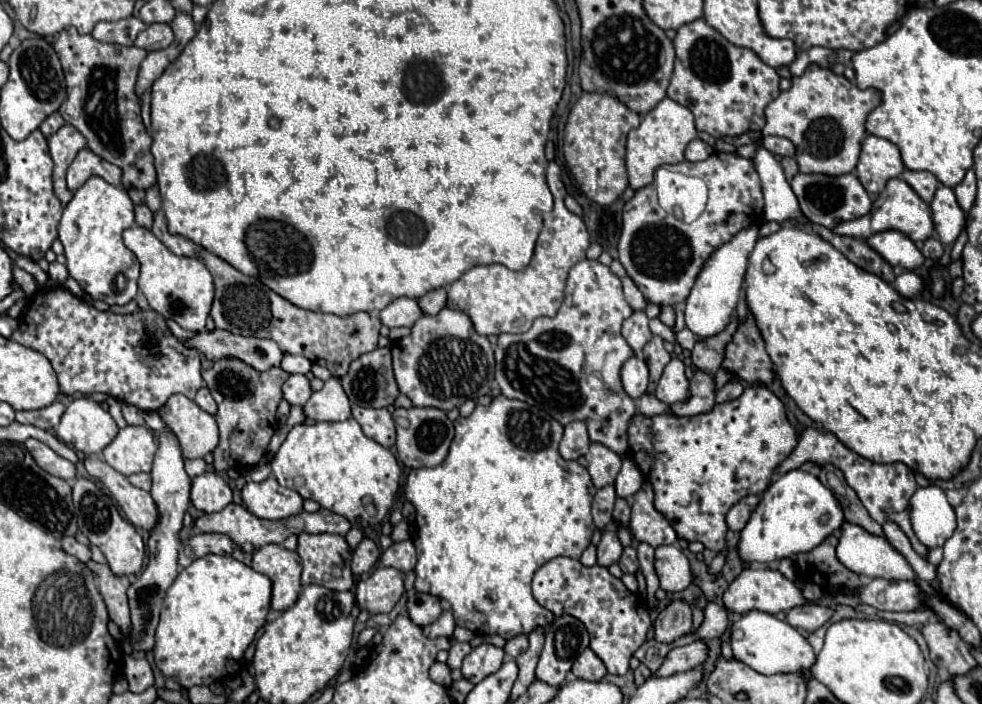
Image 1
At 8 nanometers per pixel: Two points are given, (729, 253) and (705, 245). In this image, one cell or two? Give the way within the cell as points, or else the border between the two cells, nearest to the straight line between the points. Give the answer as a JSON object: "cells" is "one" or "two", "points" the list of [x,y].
{"cells":"two","points":[[687,297],[703,265],[718,248],[721,248],[721,245],[732,240],[743,229],[751,225],[760,225]]}

